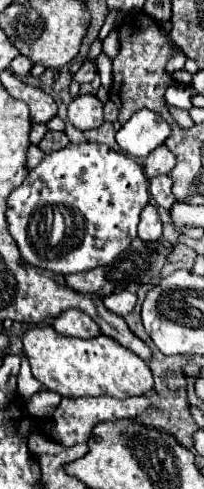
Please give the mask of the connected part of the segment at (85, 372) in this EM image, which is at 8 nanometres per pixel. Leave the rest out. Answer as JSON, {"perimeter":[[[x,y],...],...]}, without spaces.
{"perimeter":[[[49,325],[31,327],[23,335],[23,353],[41,385],[59,393],[61,397],[109,395],[115,399],[125,399],[133,395],[145,395],[153,389],[153,375],[147,363],[103,333],[93,339],[77,339],[61,337]]]}

